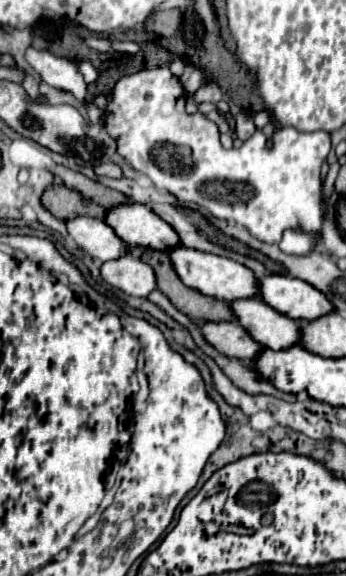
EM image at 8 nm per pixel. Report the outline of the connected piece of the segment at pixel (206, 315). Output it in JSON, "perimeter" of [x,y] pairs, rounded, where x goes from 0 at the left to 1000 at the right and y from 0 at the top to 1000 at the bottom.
{"perimeter":[[[410,434],[405,448],[416,455],[434,455],[434,462],[451,469],[457,500],[497,521],[497,528],[520,542],[543,545],[561,559],[566,556],[578,559],[676,559],[682,556],[682,545],[653,524],[590,514],[572,503],[532,497],[480,438]]]}

